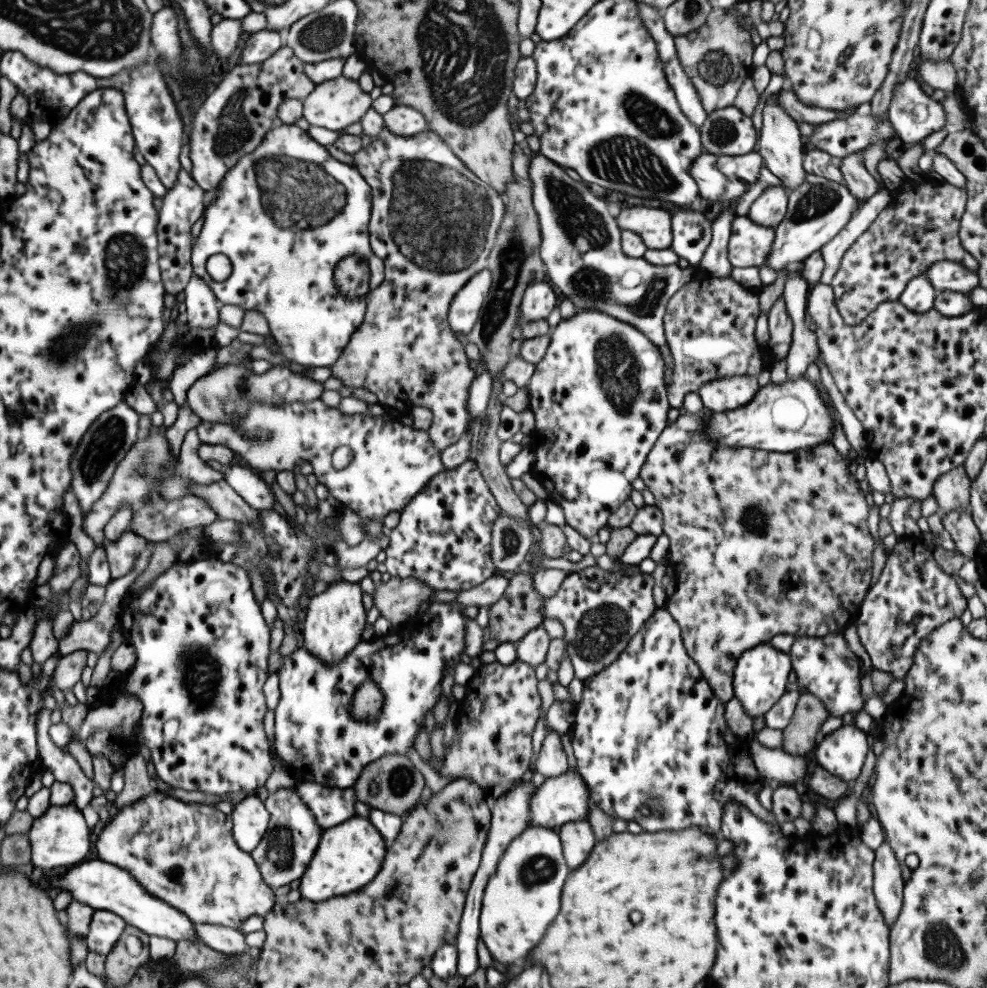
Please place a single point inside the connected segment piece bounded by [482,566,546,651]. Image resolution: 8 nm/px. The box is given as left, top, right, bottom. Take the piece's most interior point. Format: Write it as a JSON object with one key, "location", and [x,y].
{"location":[520,610]}

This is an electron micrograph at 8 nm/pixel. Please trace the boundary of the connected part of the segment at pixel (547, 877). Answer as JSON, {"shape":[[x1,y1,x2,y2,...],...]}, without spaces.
{"shape":[[540,825,528,826,510,842,483,890,479,916,482,940,494,960,505,965,512,963,524,966,527,954,542,940,550,922,560,910,561,892,571,871,563,855,560,835,553,829]]}

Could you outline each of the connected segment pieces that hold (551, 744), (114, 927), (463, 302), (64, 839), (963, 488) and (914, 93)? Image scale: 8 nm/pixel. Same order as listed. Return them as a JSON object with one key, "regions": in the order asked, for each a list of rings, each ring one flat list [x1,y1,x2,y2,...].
{"regions":[[[556,731,545,735,536,760,536,770,546,778,560,776,568,770,566,752,558,735]],[[95,910,90,924,90,932,85,936,87,948,92,952,104,954,115,948,126,929,127,923,123,918,109,910]],[[486,268,470,277,470,280,453,296,448,316,452,332,467,335,474,328,491,286,492,273]],[[75,803,64,806,51,804,33,820,27,835,31,844,31,863,36,872,63,870,86,860,90,852,90,829]],[[963,465,938,478,934,483,932,495,938,502,938,513,941,516,962,507,969,510,971,481]],[[908,75,894,88,887,112,896,136,902,140,905,146,918,143,933,132,938,132,947,126,946,111,937,97,929,97,922,91,915,78]]]}

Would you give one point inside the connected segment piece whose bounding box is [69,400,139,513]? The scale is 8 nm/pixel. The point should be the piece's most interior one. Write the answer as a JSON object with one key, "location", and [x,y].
{"location":[111,436]}

